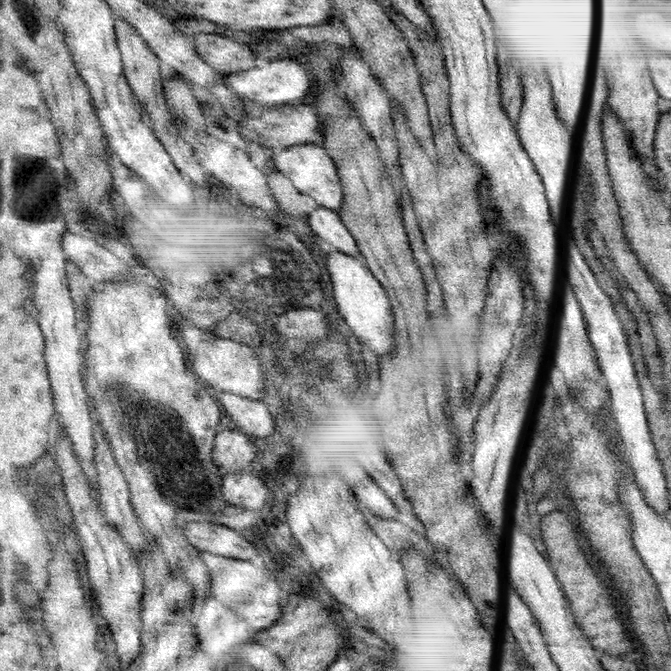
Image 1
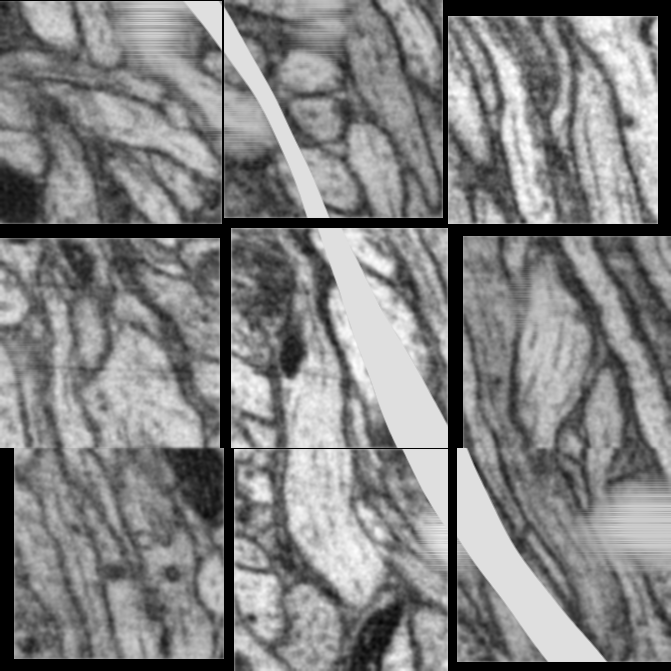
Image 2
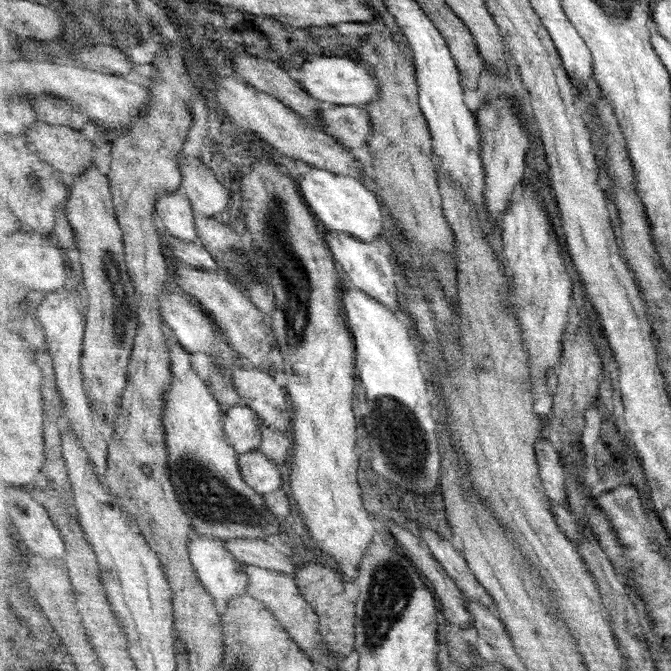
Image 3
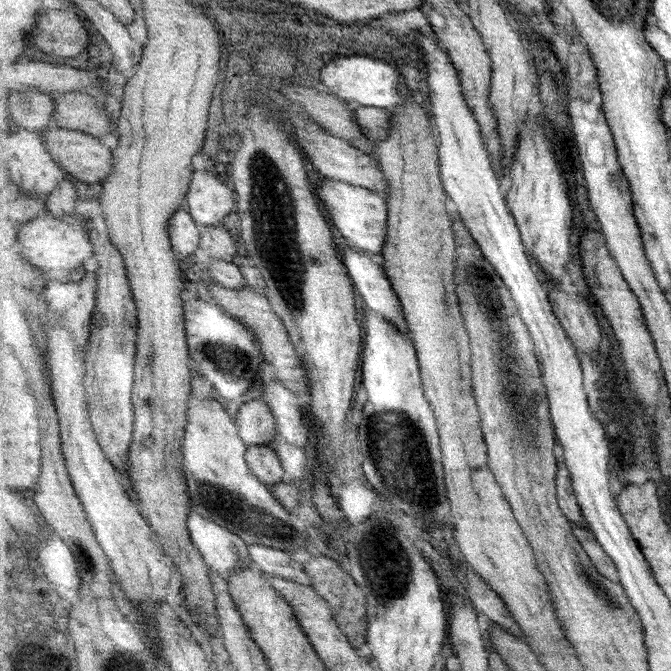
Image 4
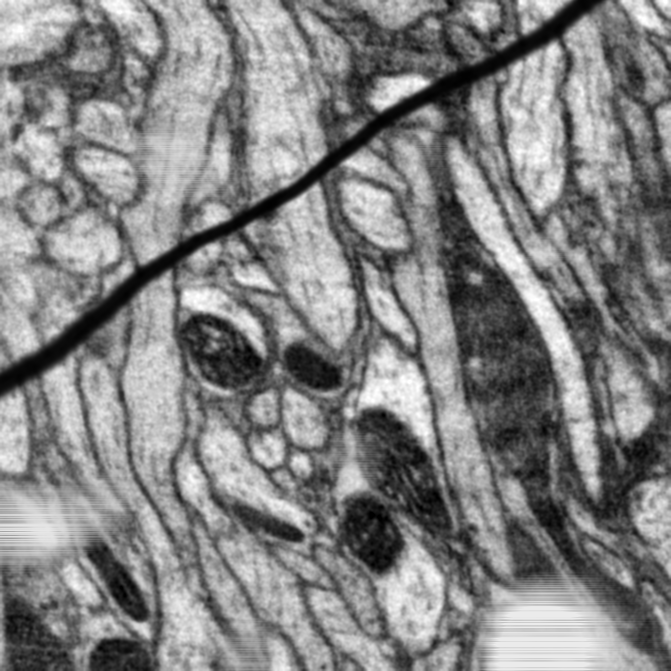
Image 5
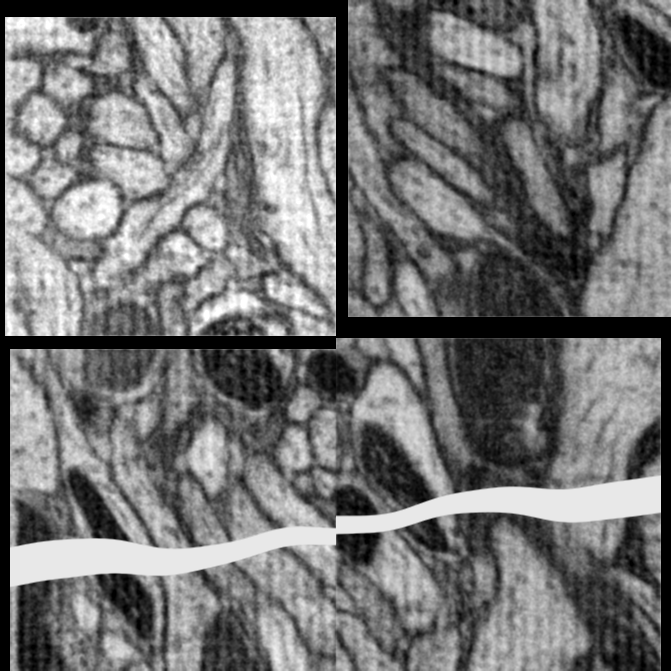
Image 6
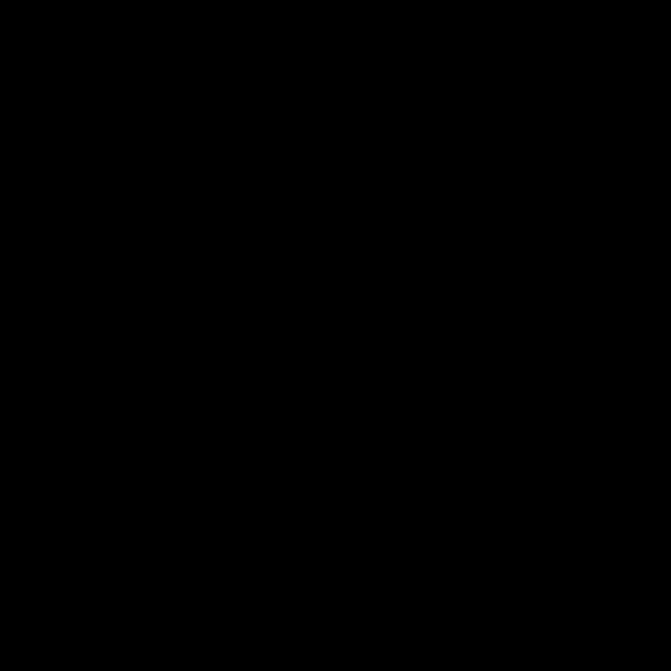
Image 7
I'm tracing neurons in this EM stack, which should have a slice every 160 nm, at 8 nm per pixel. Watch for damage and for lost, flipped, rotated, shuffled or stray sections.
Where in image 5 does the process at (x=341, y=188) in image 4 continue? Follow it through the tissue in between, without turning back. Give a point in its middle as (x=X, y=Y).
(x=374, y=211)

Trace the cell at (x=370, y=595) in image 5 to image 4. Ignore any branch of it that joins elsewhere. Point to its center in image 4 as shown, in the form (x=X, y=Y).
(x=350, y=604)

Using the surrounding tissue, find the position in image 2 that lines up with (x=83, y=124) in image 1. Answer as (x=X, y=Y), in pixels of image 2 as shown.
(x=56, y=134)

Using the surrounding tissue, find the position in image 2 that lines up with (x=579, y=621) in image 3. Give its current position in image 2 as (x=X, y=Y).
(x=609, y=599)

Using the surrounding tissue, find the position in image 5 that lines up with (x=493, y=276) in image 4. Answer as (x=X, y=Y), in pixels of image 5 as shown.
(x=486, y=266)

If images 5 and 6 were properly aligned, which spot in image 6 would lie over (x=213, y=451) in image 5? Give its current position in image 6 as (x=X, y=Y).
(x=230, y=458)

